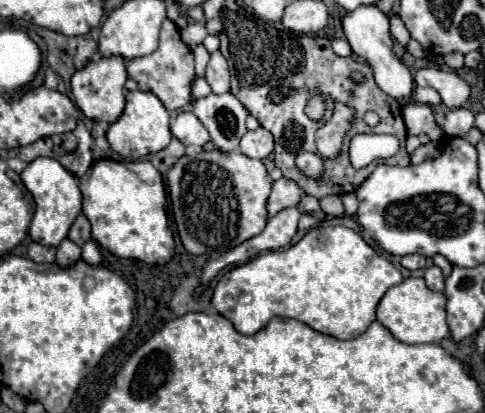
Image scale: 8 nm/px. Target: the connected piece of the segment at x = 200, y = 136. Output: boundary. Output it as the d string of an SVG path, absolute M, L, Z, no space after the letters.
M184 110L180 112L172 124L170 124L172 134L184 144L184 146L204 146L210 140L208 130L200 124L200 120L190 112Z

